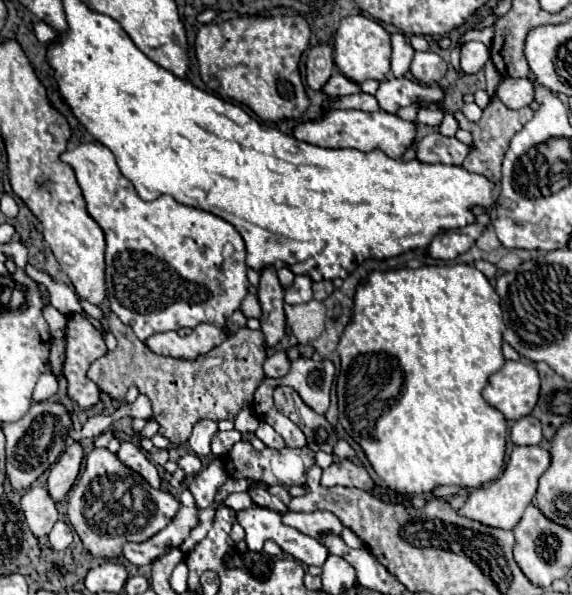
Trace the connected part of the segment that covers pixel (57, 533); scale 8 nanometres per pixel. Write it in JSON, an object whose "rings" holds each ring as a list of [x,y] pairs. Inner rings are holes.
{"rings":[[[58,520],[58,522],[54,524],[48,540],[50,540],[50,546],[52,546],[54,550],[64,550],[64,548],[68,548],[70,542],[72,542],[72,532],[70,532],[70,528],[66,526],[66,522]]]}

